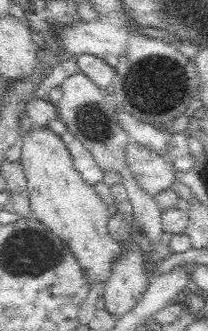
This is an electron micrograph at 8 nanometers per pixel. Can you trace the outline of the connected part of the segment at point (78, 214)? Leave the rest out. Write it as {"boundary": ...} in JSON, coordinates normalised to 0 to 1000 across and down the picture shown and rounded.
{"boundary":[[[226,381],[159,384],[115,405],[91,489],[130,544],[130,592],[154,656],[298,722],[385,801],[423,855],[505,855],[543,801],[582,779],[596,743],[548,728],[510,677],[534,628],[389,535],[293,408]]]}

